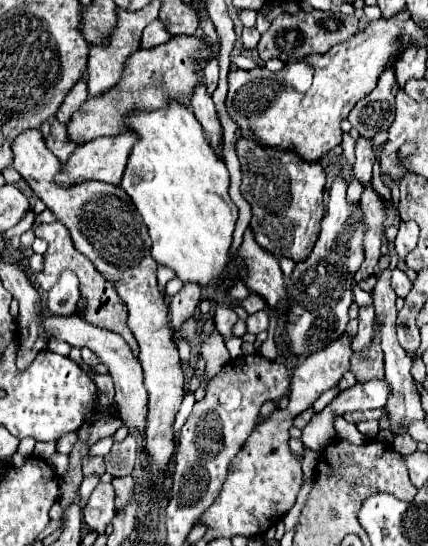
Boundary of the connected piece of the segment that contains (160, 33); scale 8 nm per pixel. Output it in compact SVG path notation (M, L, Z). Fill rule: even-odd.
M158 18L156 22L150 22L146 28L144 28L144 34L142 34L142 48L154 48L156 44L160 44L158 40L170 40L172 36L168 34L166 26L162 24L162 20Z

